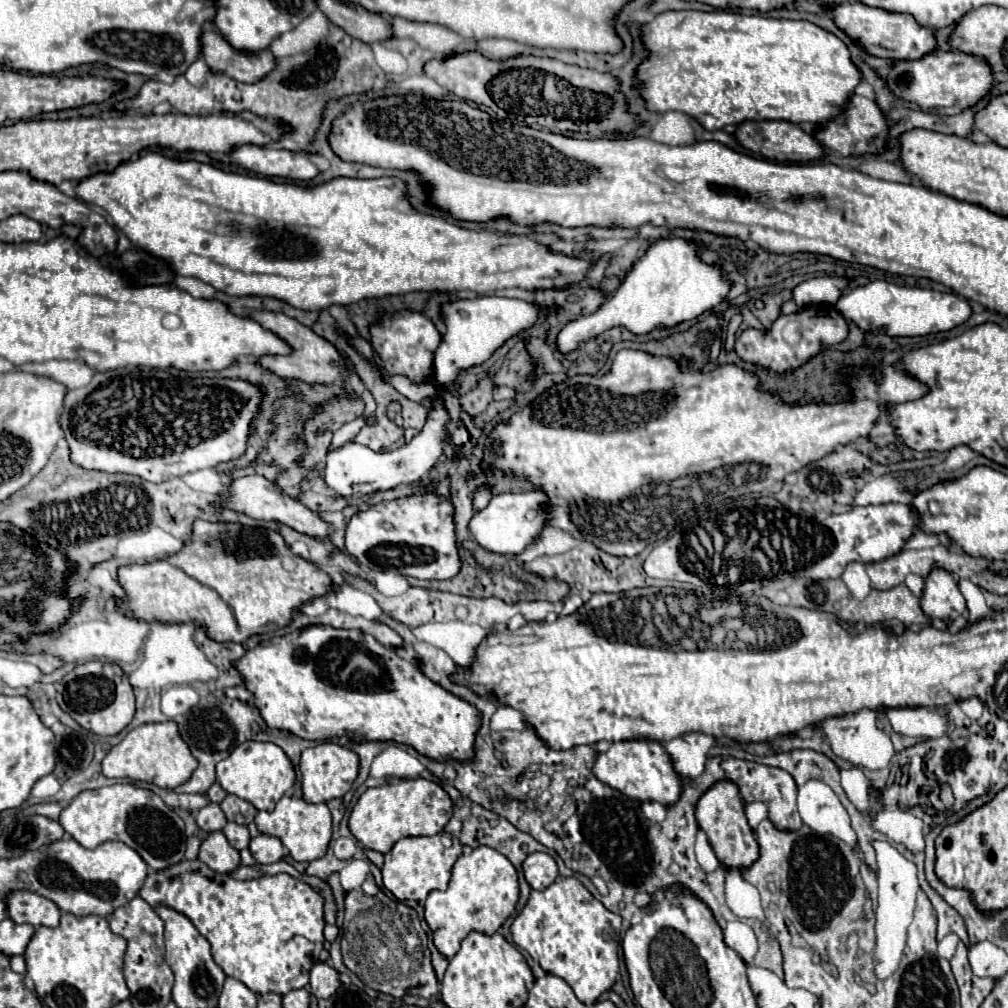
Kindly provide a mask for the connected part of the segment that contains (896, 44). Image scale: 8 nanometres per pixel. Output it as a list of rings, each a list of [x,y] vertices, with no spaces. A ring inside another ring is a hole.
[[[844,2],[844,4],[834,4],[824,8],[832,14],[834,24],[858,46],[862,46],[868,54],[880,56],[880,58],[890,58],[890,60],[916,60],[932,50],[936,50],[936,40],[932,34],[932,28],[924,28],[912,20],[908,14],[894,14],[894,12],[884,12],[880,8],[872,8],[860,2]]]

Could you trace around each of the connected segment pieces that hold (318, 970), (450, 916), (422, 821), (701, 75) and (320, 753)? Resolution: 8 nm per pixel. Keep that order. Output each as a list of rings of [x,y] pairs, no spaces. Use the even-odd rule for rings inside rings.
[[[316,962],[310,970],[310,992],[316,998],[330,998],[340,986],[338,972],[326,962]]]
[[[478,846],[470,854],[462,854],[454,864],[448,888],[444,892],[430,892],[424,906],[424,918],[434,934],[436,948],[450,960],[470,932],[494,934],[514,912],[518,896],[518,874],[504,854],[490,846]]]
[[[424,778],[398,780],[378,788],[368,788],[356,802],[350,814],[350,832],[364,848],[386,854],[400,838],[406,836],[434,836],[444,830],[452,818],[452,798],[446,790]]]
[[[726,10],[660,12],[652,22],[642,26],[642,42],[648,48],[648,56],[636,68],[636,88],[640,90],[646,110],[680,110],[698,120],[706,130],[720,130],[744,120],[826,124],[844,108],[844,100],[848,100],[860,84],[860,72],[856,72],[850,60],[846,44],[834,34],[804,20],[742,16]]]
[[[322,742],[318,746],[304,750],[302,758],[300,758],[304,800],[306,802],[328,802],[332,798],[344,796],[352,788],[352,784],[358,776],[358,768],[360,768],[358,754],[348,748],[338,746],[334,742]]]

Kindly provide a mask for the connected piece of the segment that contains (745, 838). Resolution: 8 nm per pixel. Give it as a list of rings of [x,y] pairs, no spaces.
[[[720,780],[712,788],[708,788],[696,802],[696,820],[700,828],[706,832],[708,842],[714,848],[716,856],[720,858],[722,866],[746,868],[758,858],[758,844],[744,816],[744,800],[734,782]]]

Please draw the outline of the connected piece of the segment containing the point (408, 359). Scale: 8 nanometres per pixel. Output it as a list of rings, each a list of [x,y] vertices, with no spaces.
[[[416,310],[382,314],[378,324],[370,324],[370,336],[372,346],[378,346],[378,356],[386,366],[388,374],[408,376],[416,384],[426,382],[434,376],[434,352],[442,342],[442,334],[426,314]]]

